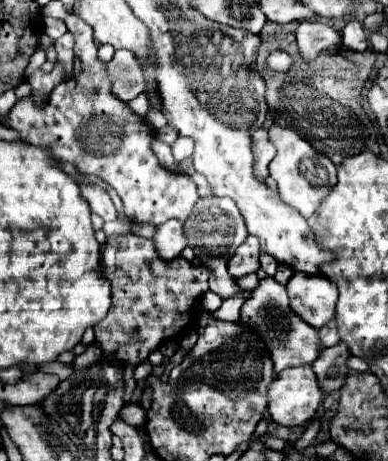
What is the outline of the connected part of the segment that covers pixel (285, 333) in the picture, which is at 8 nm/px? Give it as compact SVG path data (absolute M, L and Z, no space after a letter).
M266 277L264 283L260 283L248 303L244 303L240 319L244 325L252 325L262 341L268 345L268 351L274 361L274 369L282 371L286 367L298 367L298 365L312 365L314 359L318 359L322 345L318 339L318 331L306 325L288 305L288 293L286 287L276 283L272 277Z

